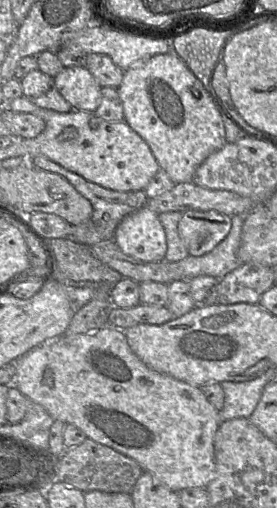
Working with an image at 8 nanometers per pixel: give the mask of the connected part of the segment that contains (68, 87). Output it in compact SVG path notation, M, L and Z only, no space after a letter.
M64 67L54 77L54 83L59 93L69 102L73 110L95 112L101 100L101 86L85 67Z

